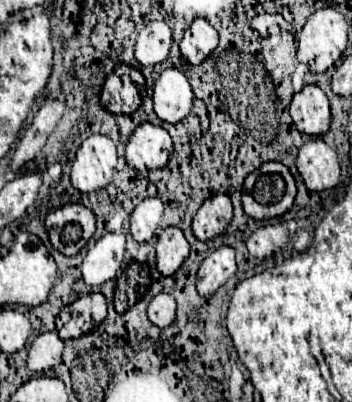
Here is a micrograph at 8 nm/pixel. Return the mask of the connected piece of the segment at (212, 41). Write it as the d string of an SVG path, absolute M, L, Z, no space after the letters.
M196 18L180 42L180 52L190 64L202 64L214 52L216 46L218 32L210 26L208 20Z

